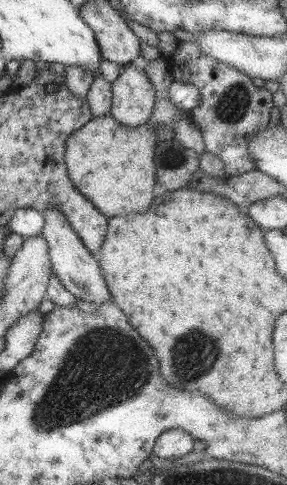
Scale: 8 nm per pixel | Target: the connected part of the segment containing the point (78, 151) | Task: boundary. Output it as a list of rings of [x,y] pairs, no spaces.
[[[110,113],[93,117],[66,140],[65,162],[70,182],[108,219],[145,213],[155,199],[152,195],[157,184],[154,149],[158,141],[148,123],[130,127],[117,122]]]

